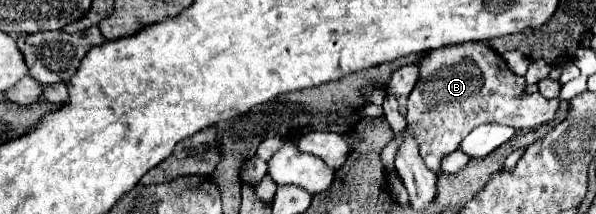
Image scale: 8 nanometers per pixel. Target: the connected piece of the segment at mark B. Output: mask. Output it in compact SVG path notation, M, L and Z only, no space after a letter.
M464 43L456 47L444 47L432 51L424 61L418 63L420 67L420 81L414 89L414 93L408 97L406 103L406 137L414 137L420 147L420 157L424 159L426 167L434 171L436 175L442 173L442 159L456 151L464 137L484 123L502 123L510 125L514 129L532 129L538 127L550 119L554 119L560 101L558 99L546 99L540 93L526 93L526 79L520 75L514 75L502 55L498 55L494 49L482 45L482 43Z

